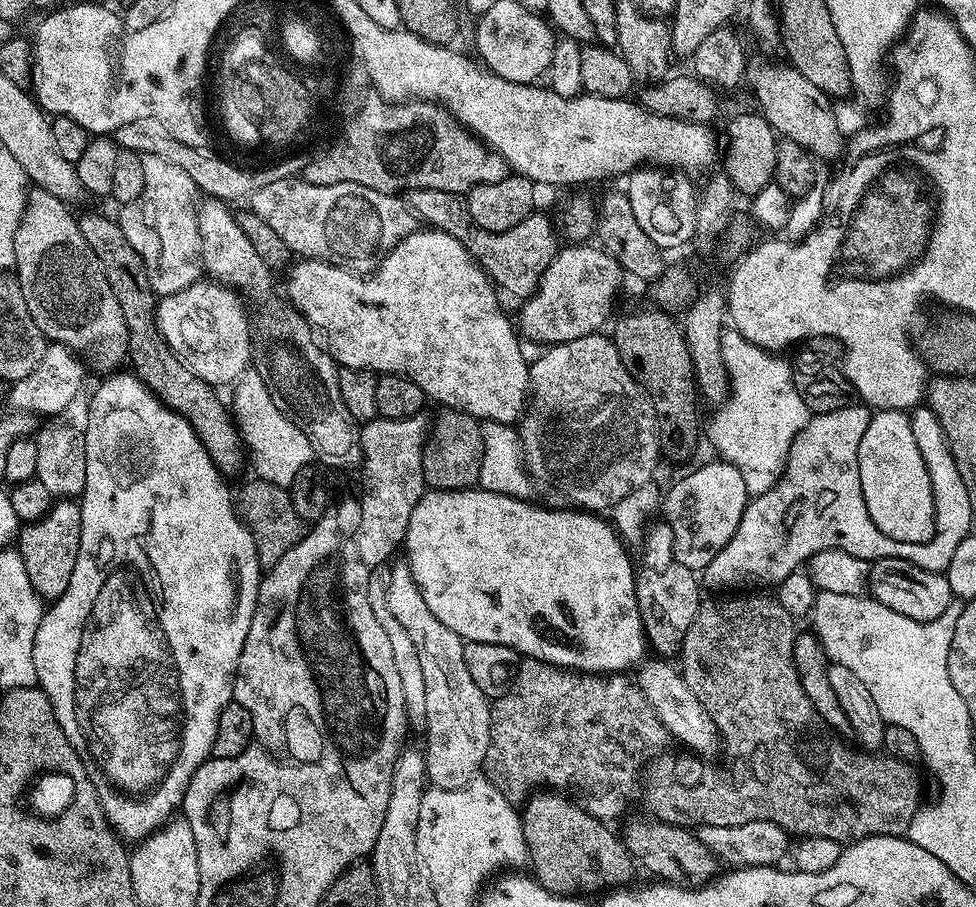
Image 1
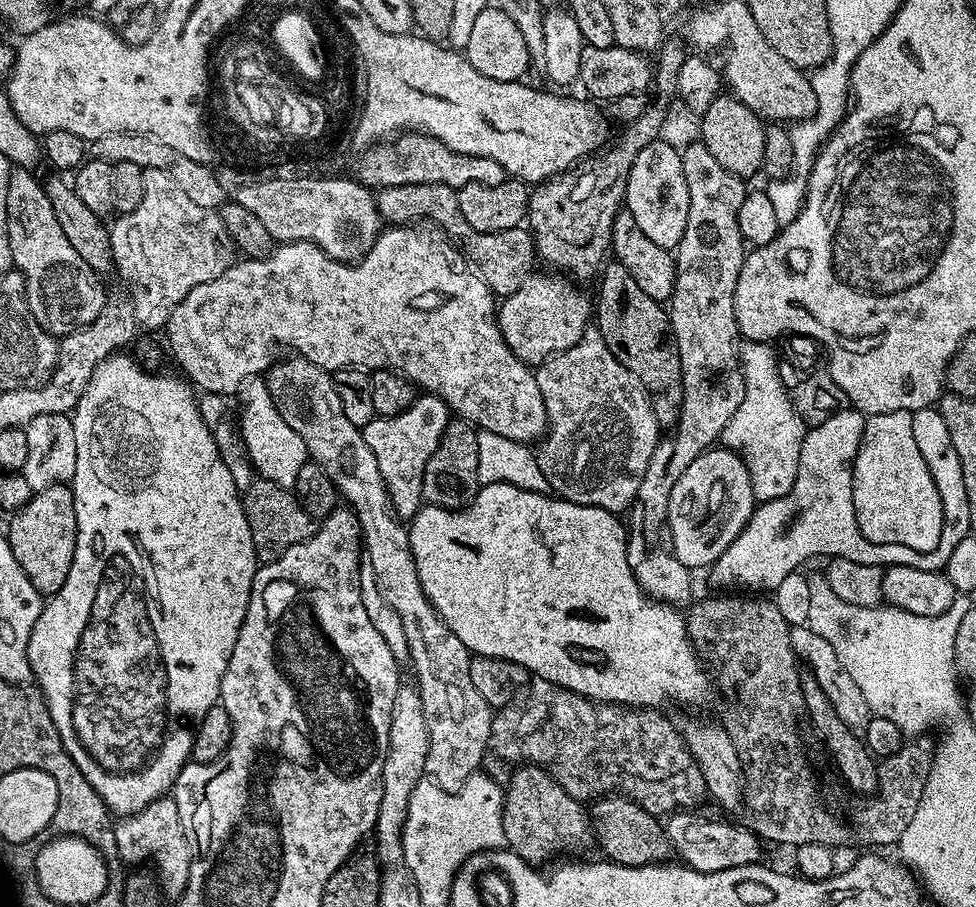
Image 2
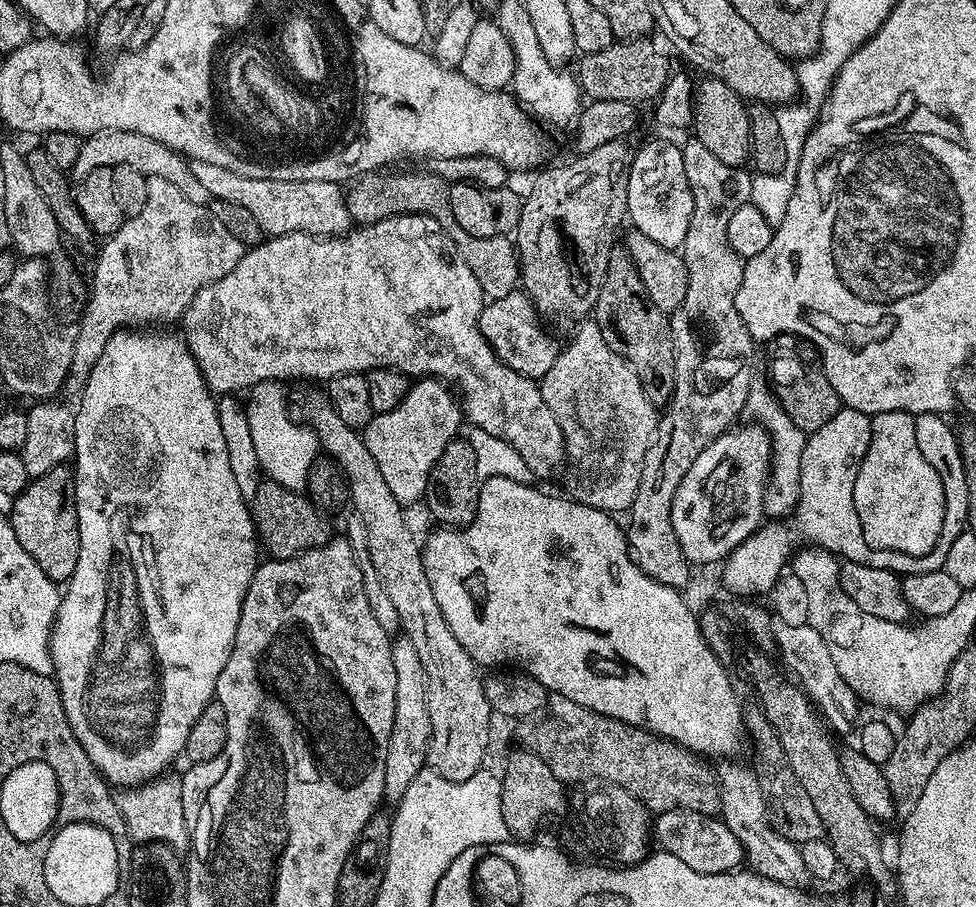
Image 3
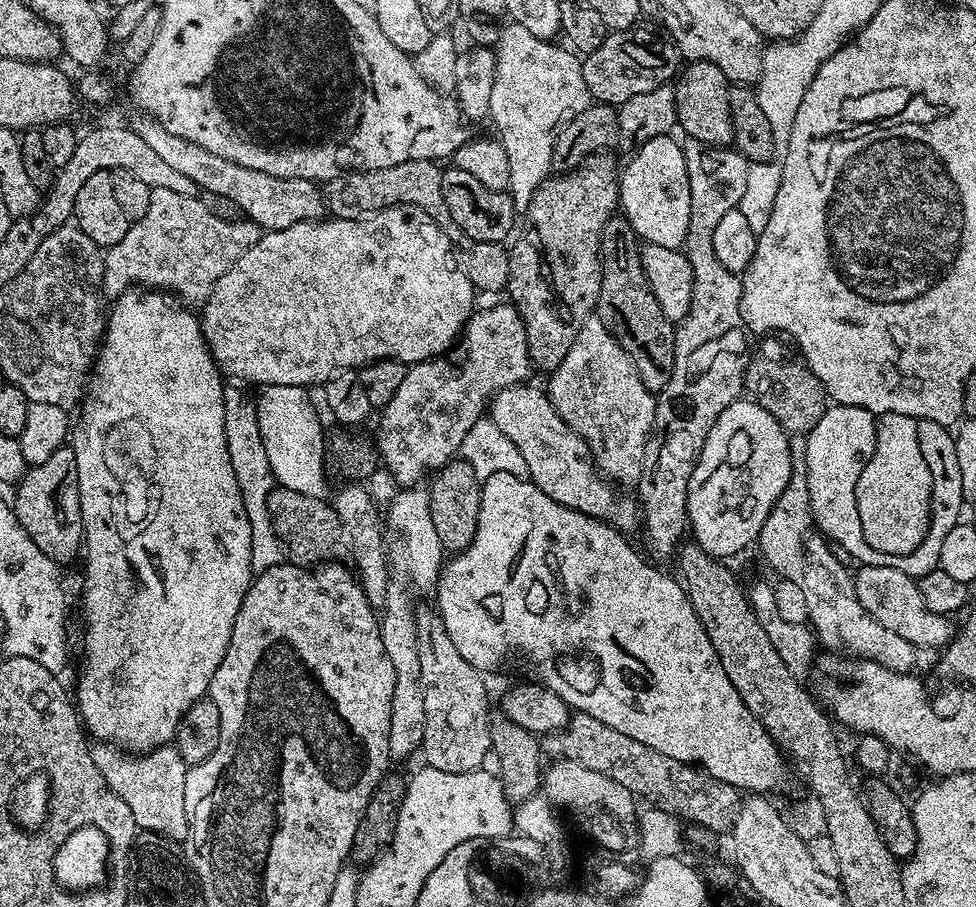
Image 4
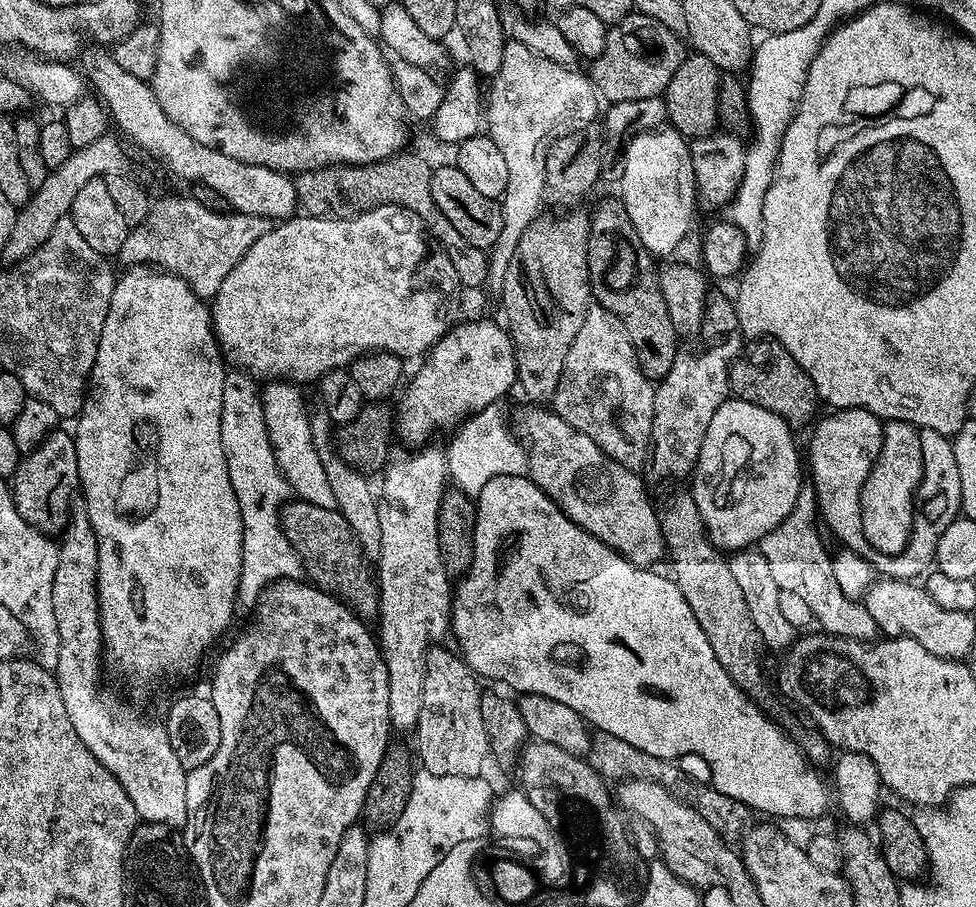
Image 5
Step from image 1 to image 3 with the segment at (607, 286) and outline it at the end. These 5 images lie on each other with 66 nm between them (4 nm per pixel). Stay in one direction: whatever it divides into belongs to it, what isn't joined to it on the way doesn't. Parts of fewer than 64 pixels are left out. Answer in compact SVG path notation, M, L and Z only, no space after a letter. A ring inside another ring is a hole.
M523 290L506 294L506 298L488 300L480 311L480 329L494 350L496 357L518 374L529 376L537 382L554 366L562 347L552 336L540 336L542 317Z

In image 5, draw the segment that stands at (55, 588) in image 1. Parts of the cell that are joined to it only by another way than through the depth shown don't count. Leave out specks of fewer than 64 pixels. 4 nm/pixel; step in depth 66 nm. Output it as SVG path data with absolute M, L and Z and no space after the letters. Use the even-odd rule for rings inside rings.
M71 431L51 432L34 451L21 459L10 481L14 506L30 526L45 534L63 533L80 488L76 437Z

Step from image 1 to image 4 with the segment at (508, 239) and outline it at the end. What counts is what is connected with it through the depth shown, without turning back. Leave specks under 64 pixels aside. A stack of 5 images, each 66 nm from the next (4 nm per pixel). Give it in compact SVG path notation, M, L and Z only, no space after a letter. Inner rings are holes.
M411 160L398 166L386 166L386 170L369 172L347 172L323 185L322 195L327 211L338 220L359 220L365 214L392 208L395 204L418 206L434 218L437 226L444 231L446 238L458 249L460 268L470 278L473 289L480 292L501 292L508 287L509 249L503 243L478 242L472 240L450 218L446 201L442 199L442 168L434 160Z

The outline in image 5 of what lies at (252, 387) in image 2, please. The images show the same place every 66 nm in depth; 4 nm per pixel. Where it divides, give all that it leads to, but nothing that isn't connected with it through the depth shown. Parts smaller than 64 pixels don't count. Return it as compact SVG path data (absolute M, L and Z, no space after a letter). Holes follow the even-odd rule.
M273 380L263 385L260 397L262 412L266 414L270 446L289 489L299 499L314 506L326 506L326 510L336 510L334 493L330 490L330 482L326 482L326 470L322 470L322 458L318 458L318 450L314 448L310 432L310 407L296 388L299 387L287 380Z

